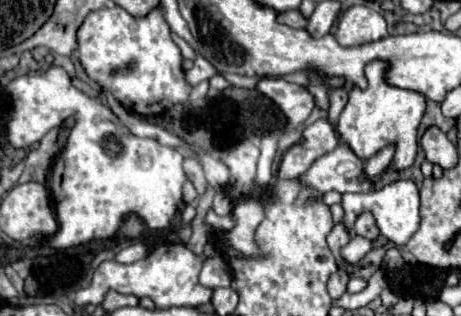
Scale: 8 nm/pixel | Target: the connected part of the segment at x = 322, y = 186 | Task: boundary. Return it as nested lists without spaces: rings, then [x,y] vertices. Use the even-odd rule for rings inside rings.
[[[339,144],[339,146],[337,146],[333,152],[327,152],[327,154],[323,154],[323,156],[319,156],[319,160],[315,160],[315,162],[311,164],[311,168],[307,168],[307,172],[303,172],[303,174],[297,178],[297,182],[299,182],[301,186],[305,186],[305,188],[309,188],[309,190],[315,190],[315,192],[321,192],[321,194],[325,194],[325,192],[331,192],[331,190],[335,190],[335,192],[341,192],[341,194],[343,194],[343,192],[369,192],[369,190],[371,190],[371,182],[369,182],[369,180],[377,182],[377,180],[383,176],[383,170],[387,168],[387,164],[389,164],[389,162],[391,162],[391,158],[393,158],[393,152],[395,152],[395,148],[393,148],[393,146],[387,146],[383,152],[379,152],[377,156],[373,156],[369,162],[361,162],[361,160],[359,160],[359,158],[357,158],[357,156],[351,152],[351,148],[349,148],[349,146],[345,146],[345,144]],[[361,172],[365,172],[365,174],[369,176],[369,180],[367,180],[367,182],[361,182],[361,178],[359,178],[359,174],[361,174]]]

